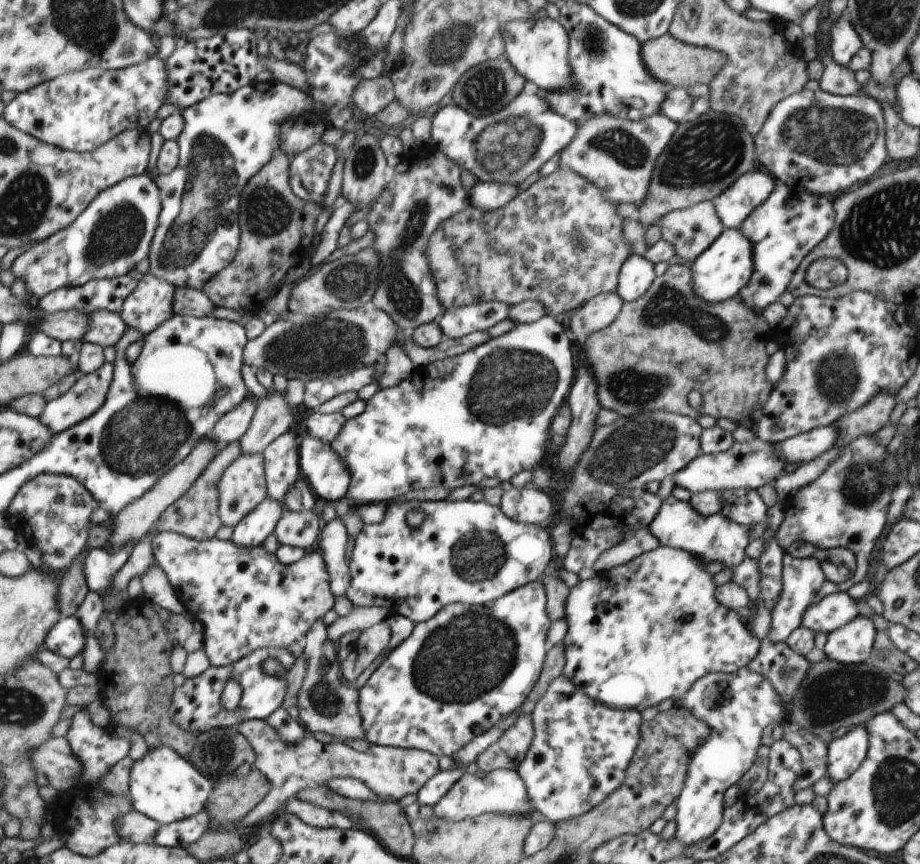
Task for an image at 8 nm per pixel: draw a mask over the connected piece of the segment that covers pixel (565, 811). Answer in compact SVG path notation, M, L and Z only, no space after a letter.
M562 673L538 700L531 716L534 730L532 744L515 771L522 778L528 798L541 817L555 823L584 816L622 786L626 768L640 744L640 724L643 721L640 712L608 708L586 696Z

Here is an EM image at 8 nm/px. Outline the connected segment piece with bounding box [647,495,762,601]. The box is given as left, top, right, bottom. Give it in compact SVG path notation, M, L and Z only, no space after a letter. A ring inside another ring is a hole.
M670 495L664 499L658 514L650 522L647 528L659 540L660 545L666 545L670 548L685 550L702 558L702 562L709 563L718 561L724 568L730 568L733 571L730 583L742 586L750 600L758 600L761 596L760 570L758 570L758 560L750 558L746 554L746 548L752 540L753 528L756 524L741 525L724 514L714 513L710 516L698 514L692 504L688 501L680 501Z

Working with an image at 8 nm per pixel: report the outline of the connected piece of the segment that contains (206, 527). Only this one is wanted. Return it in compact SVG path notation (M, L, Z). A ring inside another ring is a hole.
M240 441L228 444L221 448L216 458L206 466L204 472L196 479L196 482L180 497L175 500L160 516L156 527L160 532L178 532L196 540L208 540L214 538L219 528L223 525L219 515L218 482L224 474L224 470L234 462L242 453Z

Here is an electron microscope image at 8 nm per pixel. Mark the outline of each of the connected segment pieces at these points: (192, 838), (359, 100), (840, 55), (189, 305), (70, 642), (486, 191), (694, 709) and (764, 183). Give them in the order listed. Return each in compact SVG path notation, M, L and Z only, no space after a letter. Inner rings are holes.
M206 807L190 818L170 823L169 825L160 825L156 830L153 844L158 846L168 846L174 848L176 846L190 846L196 842L210 826L210 814L206 812Z
M390 77L361 80L352 92L352 104L361 112L374 116L384 110L395 99Z
M847 13L836 20L836 24L830 30L830 38L832 56L840 66L847 67L851 58L863 48L862 40L854 30Z
M177 288L174 293L173 310L176 315L192 315L196 318L212 317L216 306L208 295L194 288Z
M75 616L62 617L48 632L44 647L64 658L72 660L84 652L86 637L83 626Z
M496 180L478 182L467 193L471 206L484 212L505 207L519 195L516 184L498 184Z
M747 666L735 673L706 674L694 682L694 686L684 694L681 700L684 708L702 722L708 724L710 736L694 752L686 782L676 805L676 840L690 846L700 840L710 838L722 824L724 792L737 784L752 762L760 748L760 738L768 724L774 724L788 714L780 694L772 684L752 672Z
M761 167L743 174L714 200L720 222L726 229L740 228L740 224L751 212L772 194L776 183L776 180Z

